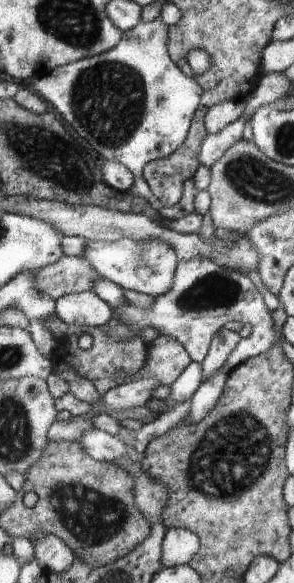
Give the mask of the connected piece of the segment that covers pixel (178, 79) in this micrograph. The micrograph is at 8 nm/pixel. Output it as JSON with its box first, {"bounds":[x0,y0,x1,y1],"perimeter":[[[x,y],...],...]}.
{"bounds":[28,19,203,220],"perimeter":[[[159,19],[148,23],[142,21],[135,28],[124,32],[120,43],[110,51],[51,69],[46,73],[32,74],[32,77],[28,79],[42,99],[52,104],[58,116],[61,116],[64,122],[68,122],[78,136],[90,143],[90,146],[102,158],[106,161],[121,163],[133,173],[134,185],[128,194],[146,200],[160,217],[177,220],[197,213],[194,208],[194,199],[199,191],[190,179],[184,180],[182,203],[172,208],[163,206],[150,191],[144,171],[148,164],[171,156],[185,142],[203,91],[169,58],[167,54],[168,28],[169,26]]]}

